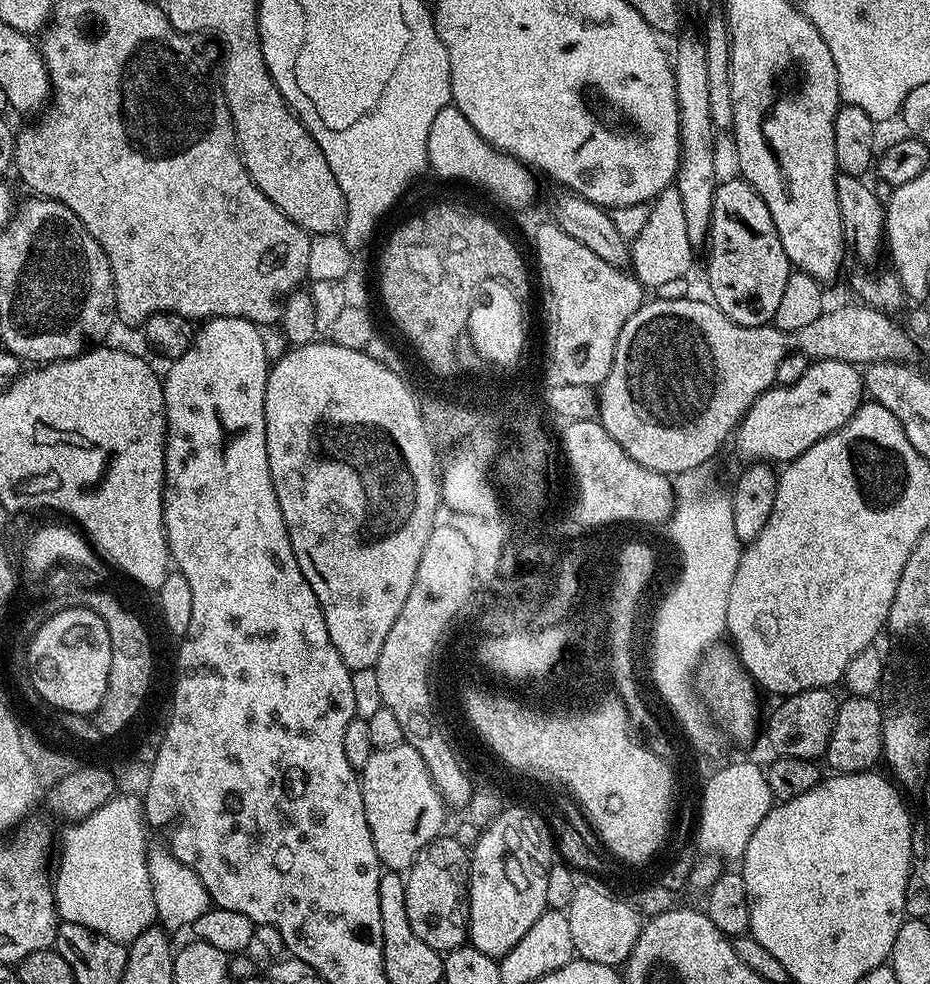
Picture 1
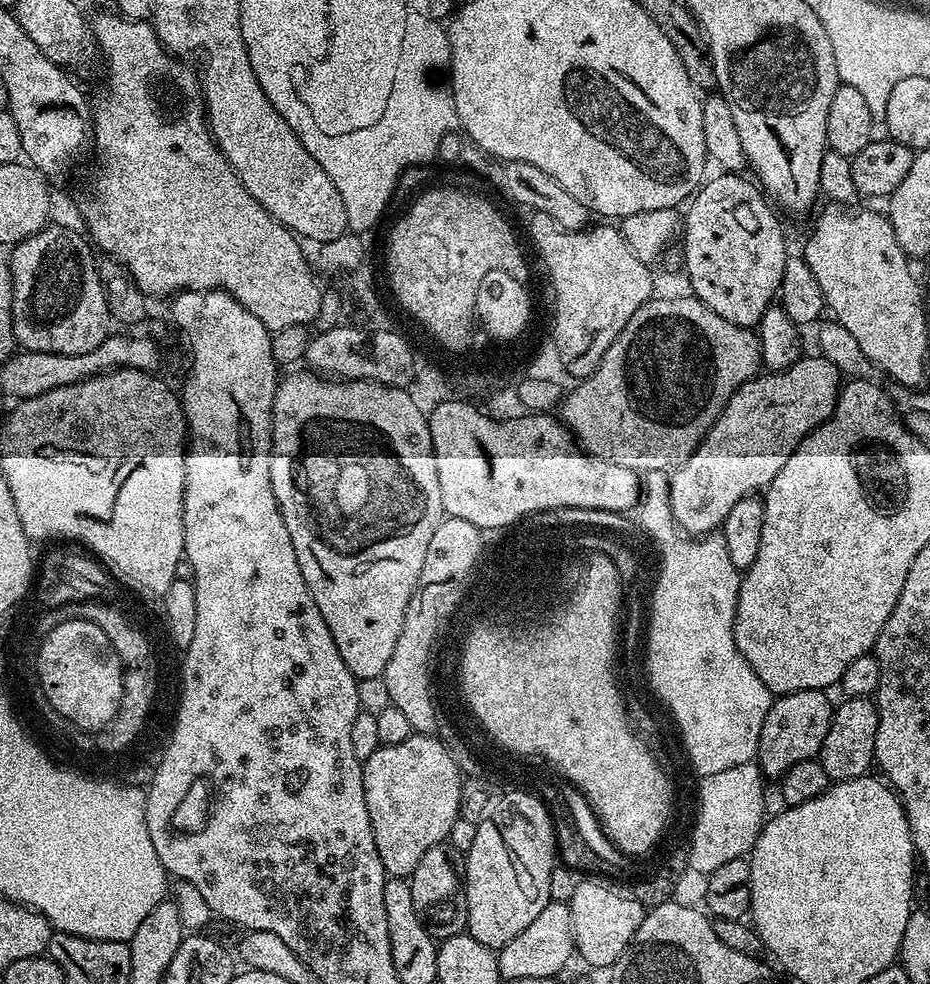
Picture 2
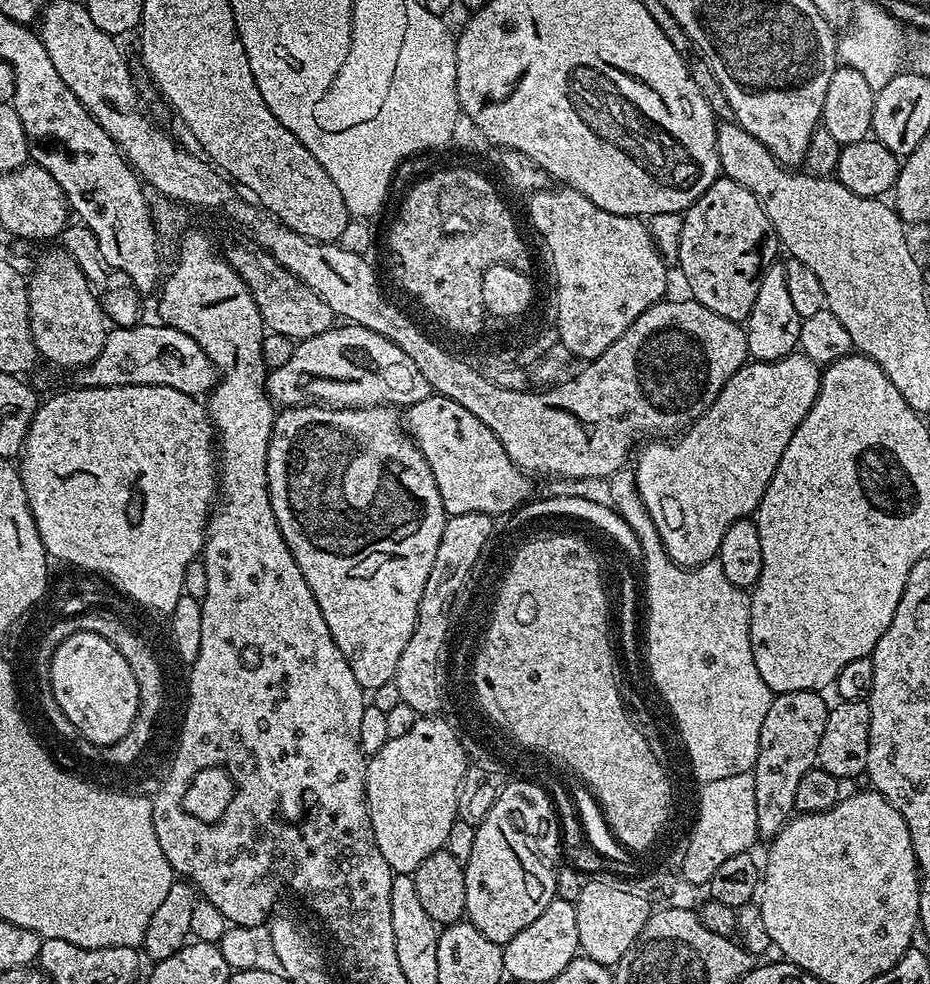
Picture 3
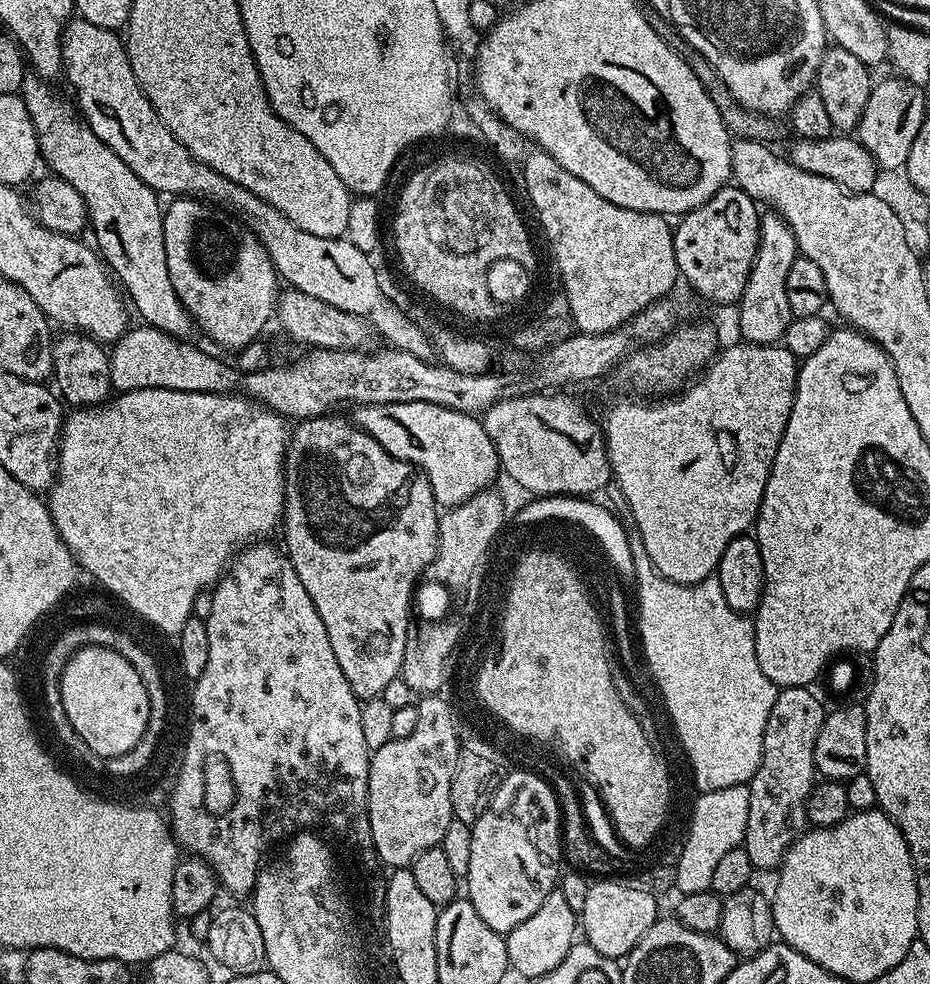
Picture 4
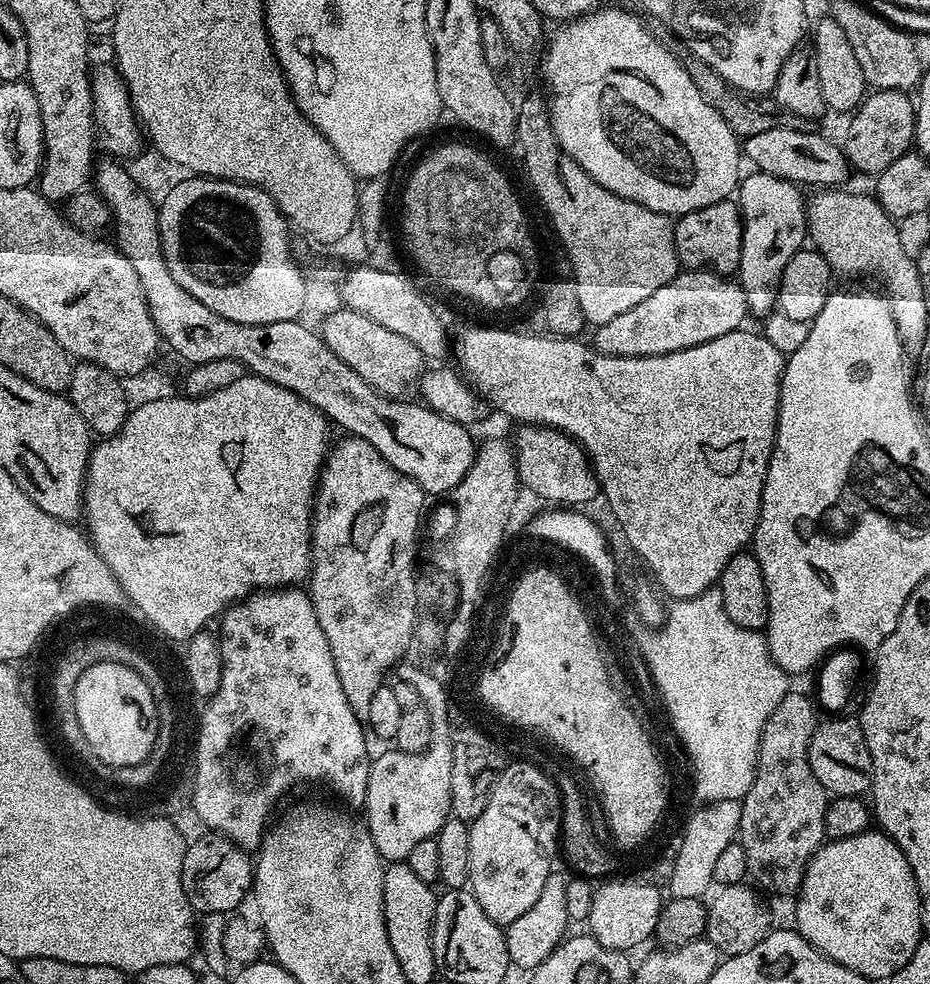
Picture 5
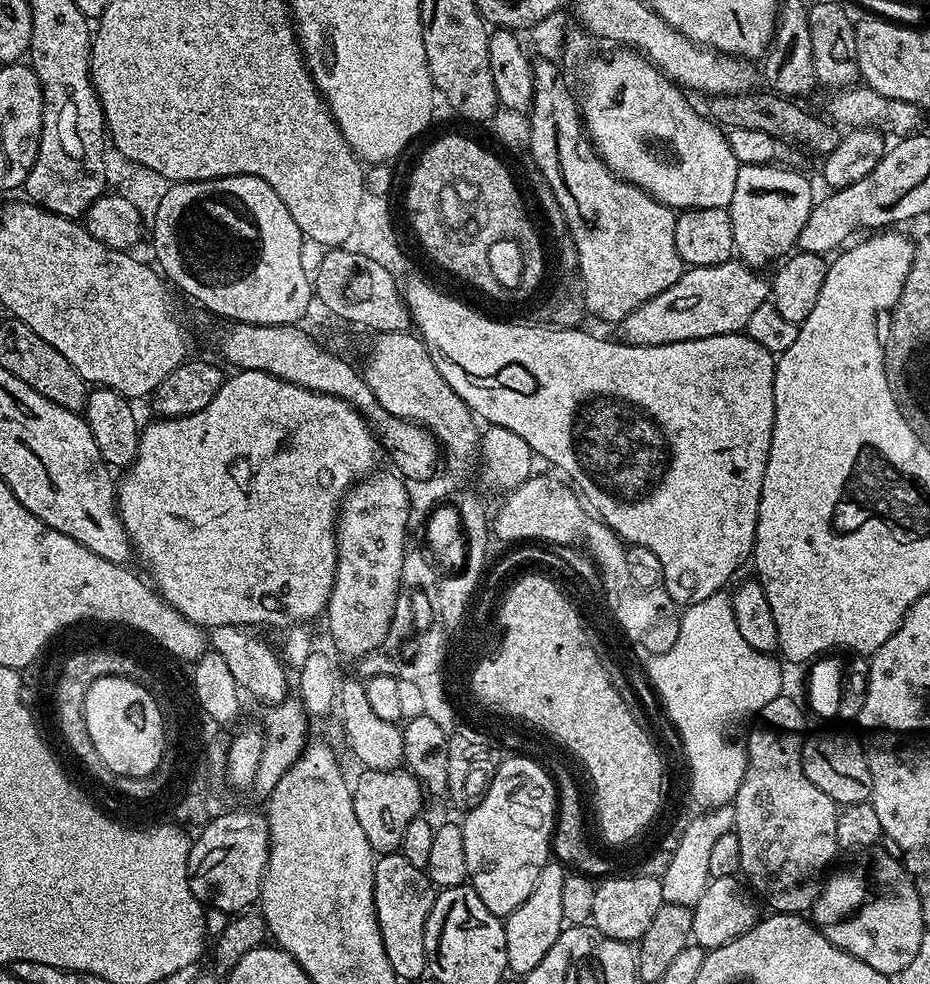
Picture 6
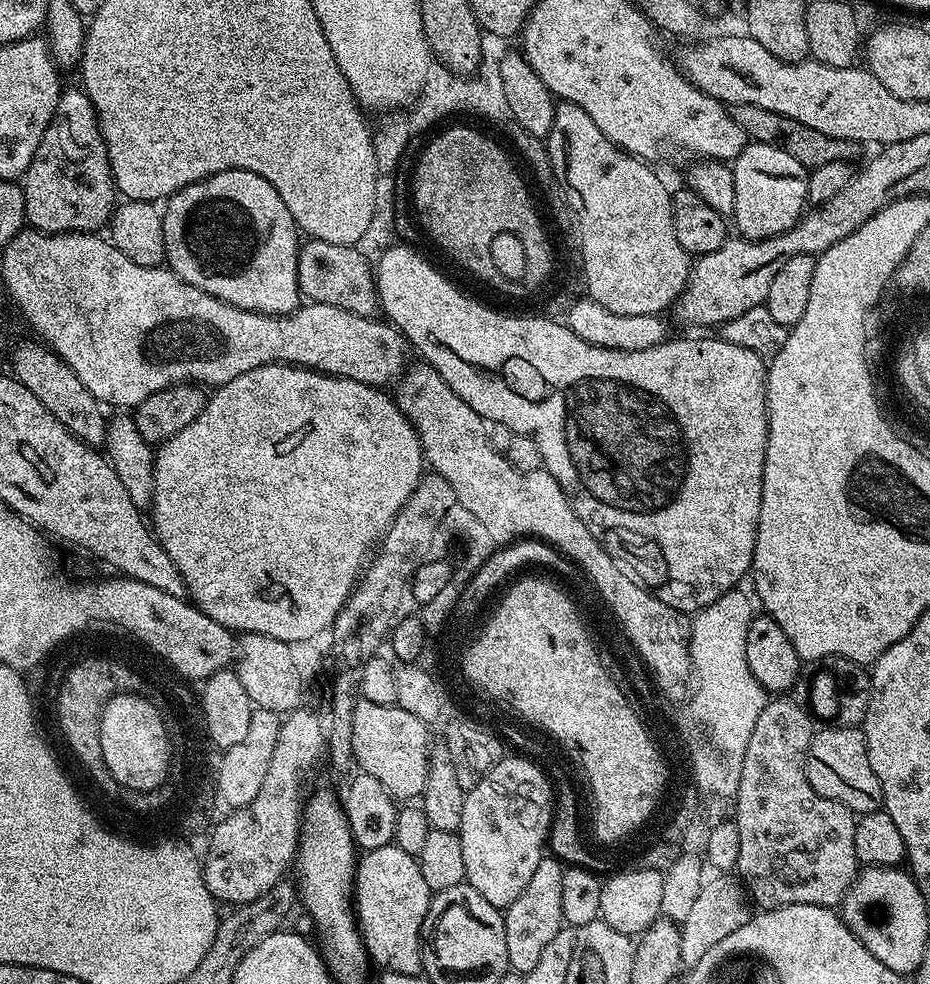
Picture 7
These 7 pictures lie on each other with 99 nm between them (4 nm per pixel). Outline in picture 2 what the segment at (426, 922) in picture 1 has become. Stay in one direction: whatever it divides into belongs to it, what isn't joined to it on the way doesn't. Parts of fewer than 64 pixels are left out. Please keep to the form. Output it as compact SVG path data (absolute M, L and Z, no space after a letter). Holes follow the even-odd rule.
M444 846L426 850L426 854L422 854L422 862L418 862L418 866L412 871L410 877L414 910L420 915L428 931L440 942L452 936L461 935L468 926L468 907L466 906L462 868L458 860L456 864L455 858L457 859Z

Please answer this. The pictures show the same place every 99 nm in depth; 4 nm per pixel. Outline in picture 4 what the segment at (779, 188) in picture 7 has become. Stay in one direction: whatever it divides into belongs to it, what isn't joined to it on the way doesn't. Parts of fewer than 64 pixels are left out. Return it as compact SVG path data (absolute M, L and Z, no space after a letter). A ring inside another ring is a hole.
M771 210L760 218L760 237L754 266L746 282L746 290L740 296L736 324L740 327L741 341L750 344L780 344L784 339L790 322L794 319L790 301L786 298L786 274L794 266L798 255L796 239L786 221Z

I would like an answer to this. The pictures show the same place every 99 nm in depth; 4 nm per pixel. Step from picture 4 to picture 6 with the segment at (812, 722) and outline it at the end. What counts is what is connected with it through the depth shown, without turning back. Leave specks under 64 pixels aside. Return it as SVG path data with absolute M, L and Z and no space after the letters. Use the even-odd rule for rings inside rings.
M788 694L774 698L774 702L766 702L766 706L755 717L756 729L746 736L748 746L748 769L742 778L742 786L738 786L738 794L734 801L736 822L734 831L738 838L738 846L742 846L742 862L740 872L743 879L749 876L751 891L761 901L769 904L776 914L804 914L820 896L822 881L826 873L833 867L832 859L836 852L841 851L838 842L838 814L840 808L830 794L822 794L810 778L806 778L806 770L802 770L802 737L804 732L805 709L796 700L791 700Z

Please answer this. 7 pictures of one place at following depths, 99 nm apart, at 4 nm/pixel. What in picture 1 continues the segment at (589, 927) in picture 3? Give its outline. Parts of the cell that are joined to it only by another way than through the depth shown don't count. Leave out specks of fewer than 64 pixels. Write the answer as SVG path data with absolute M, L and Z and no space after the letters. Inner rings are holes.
M580 882L566 911L570 922L570 938L574 938L579 959L613 966L623 965L630 950L634 950L634 942L638 942L642 927L642 917L635 908L620 900L611 887L608 889L600 884Z

